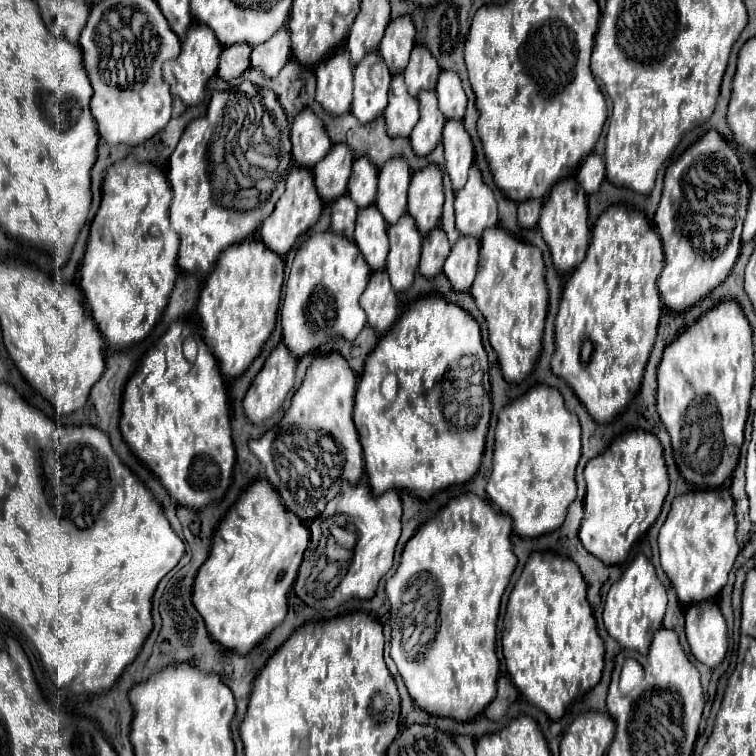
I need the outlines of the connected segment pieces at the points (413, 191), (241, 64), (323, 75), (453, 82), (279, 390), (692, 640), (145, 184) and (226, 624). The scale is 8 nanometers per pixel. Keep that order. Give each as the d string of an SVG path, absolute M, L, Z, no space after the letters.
M428 165L412 175L408 191L408 213L414 217L422 235L438 225L442 215L442 173L436 165Z
M236 43L230 47L224 47L218 67L218 77L222 81L232 81L240 77L250 67L250 51L252 47L248 43Z
M344 47L322 59L314 69L318 89L316 101L330 113L342 115L352 105L352 61Z
M442 71L438 77L436 95L438 95L438 107L448 119L462 119L464 117L468 97L464 93L458 73Z
M278 345L244 397L244 413L250 423L262 425L284 405L294 387L294 371L296 359L284 345Z
M700 601L686 611L686 637L692 655L708 665L718 667L728 651L728 627L714 601Z
M130 155L124 161L114 163L106 171L102 205L92 221L86 255L80 267L80 287L84 291L86 303L100 333L104 335L106 343L112 349L124 349L144 339L154 329L156 321L162 317L168 305L168 297L178 275L176 257L180 245L178 233L174 233L170 225L168 209L170 209L170 183L158 167L150 163L140 163Z
M266 479L254 481L222 519L210 557L192 587L192 601L216 643L238 655L248 655L284 621L288 591L308 545L308 527L282 505L276 489Z

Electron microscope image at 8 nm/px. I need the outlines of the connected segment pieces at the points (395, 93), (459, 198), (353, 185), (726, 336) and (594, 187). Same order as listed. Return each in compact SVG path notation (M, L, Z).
M402 75L392 77L384 119L388 137L410 137L418 121L418 101L410 97Z
M476 165L470 167L468 183L456 193L456 225L462 235L482 237L484 229L498 225L496 199L488 185L484 185L482 175Z
M358 157L354 161L354 173L348 185L350 197L354 197L354 203L360 209L366 209L366 205L374 205L376 191L378 191L378 169L366 157Z
M722 301L702 315L692 327L666 347L658 365L658 415L664 423L672 447L674 461L686 481L698 487L720 487L734 471L744 443L744 425L754 385L754 349L752 329L736 301Z
M590 153L586 157L586 161L580 165L578 183L590 195L590 193L596 193L600 189L600 183L604 181L604 175L606 175L606 171L604 171L604 159L598 157L596 153Z

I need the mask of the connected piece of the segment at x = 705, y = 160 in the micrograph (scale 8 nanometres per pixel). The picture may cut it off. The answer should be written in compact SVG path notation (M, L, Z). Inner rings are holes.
M710 129L676 163L672 163L672 167L666 169L664 191L654 215L654 223L664 243L664 271L658 287L668 309L682 313L694 307L730 275L742 247L740 231L748 197L750 187L746 183L742 163L736 151L714 129ZM724 177L732 179L732 185L736 185L734 193L740 193L728 219L720 217L712 209L718 199L716 195L720 195L720 201L724 201ZM716 223L724 223L724 227Z

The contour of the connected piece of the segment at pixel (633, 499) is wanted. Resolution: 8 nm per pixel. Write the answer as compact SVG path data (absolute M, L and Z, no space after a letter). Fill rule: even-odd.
M642 429L628 431L586 465L584 477L586 499L580 541L588 553L606 565L620 565L626 561L632 545L648 531L662 511L662 503L668 493L662 445L652 433Z

